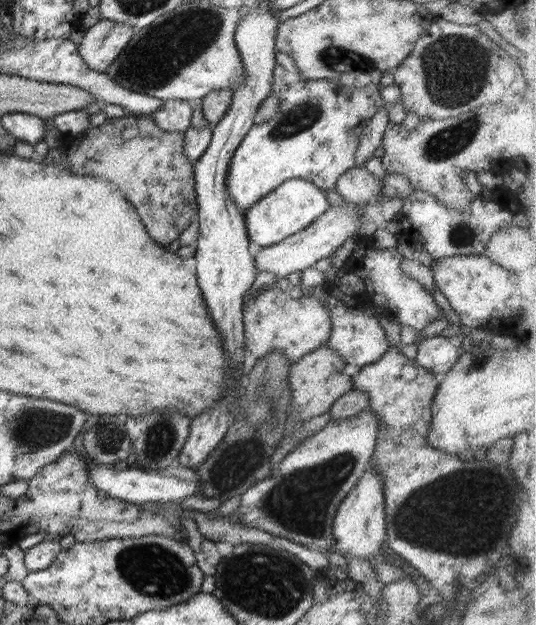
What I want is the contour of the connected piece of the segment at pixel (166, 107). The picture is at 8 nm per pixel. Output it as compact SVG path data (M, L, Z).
M163 100L149 117L163 130L177 132L191 127L192 102L187 100Z

